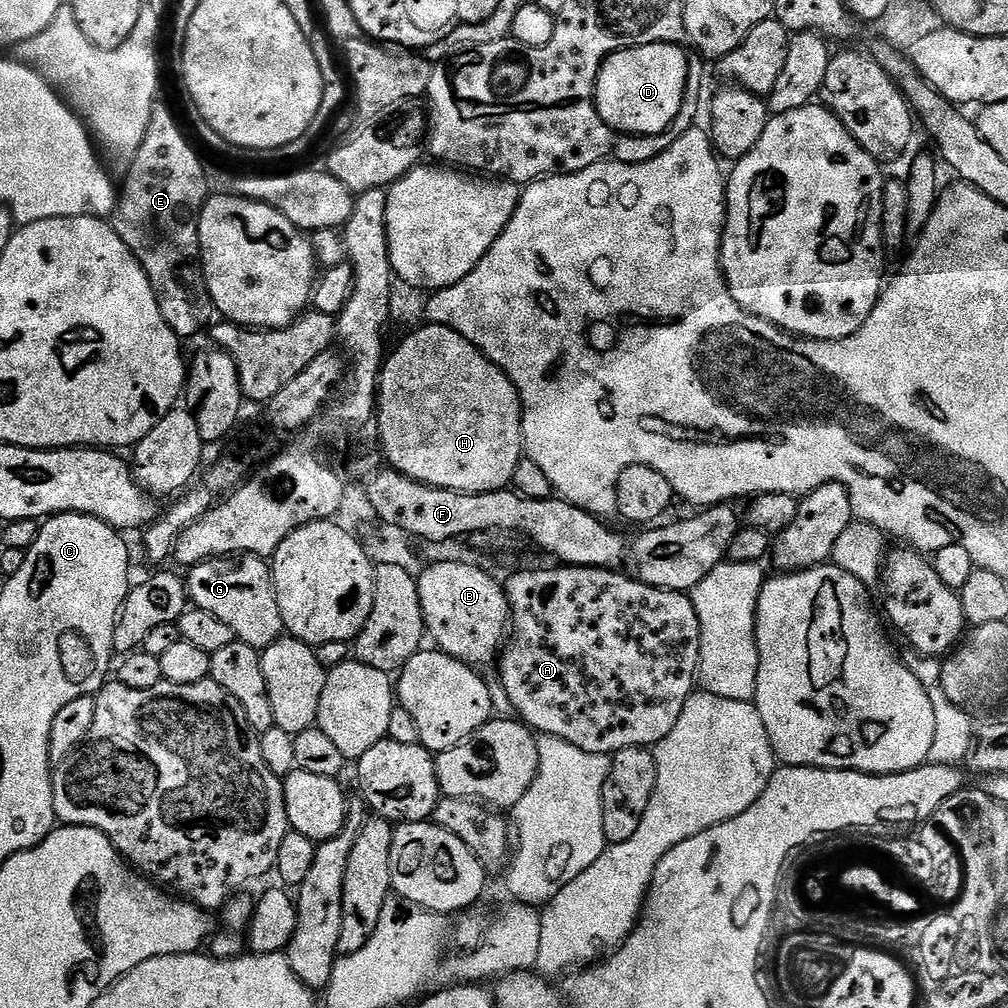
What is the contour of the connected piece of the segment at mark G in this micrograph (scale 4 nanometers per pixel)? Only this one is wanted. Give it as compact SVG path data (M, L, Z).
M241 554L204 560L191 565L189 572L192 572L186 576L189 601L195 607L206 610L206 614L214 614L214 618L226 622L235 639L263 650L285 635L272 569L265 557Z

